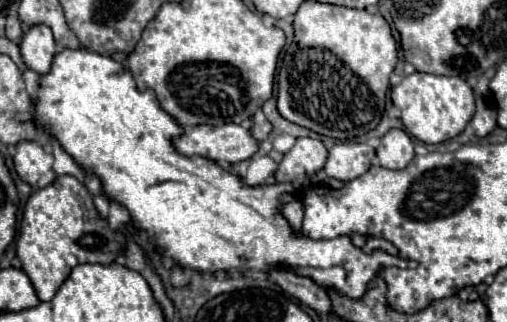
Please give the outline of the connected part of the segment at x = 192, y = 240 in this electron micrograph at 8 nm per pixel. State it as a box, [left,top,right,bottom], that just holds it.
[36,49,418,299]

